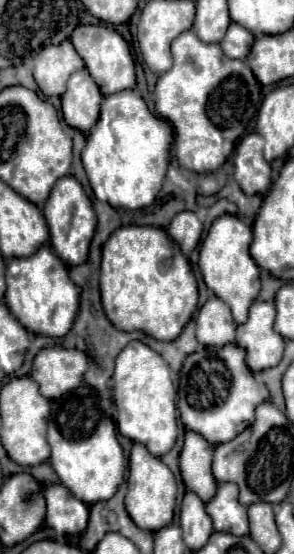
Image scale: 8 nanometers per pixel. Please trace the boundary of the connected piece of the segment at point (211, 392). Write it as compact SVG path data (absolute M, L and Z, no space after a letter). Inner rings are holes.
M224 345L220 349L216 347L204 347L192 355L186 357L182 371L180 371L180 389L178 389L178 409L180 409L180 419L186 425L186 429L196 431L204 435L212 445L218 443L228 443L232 441L240 431L248 429L254 419L254 409L256 405L268 401L270 393L264 387L264 383L258 383L252 375L252 371L246 365L246 355L244 349L238 345Z

